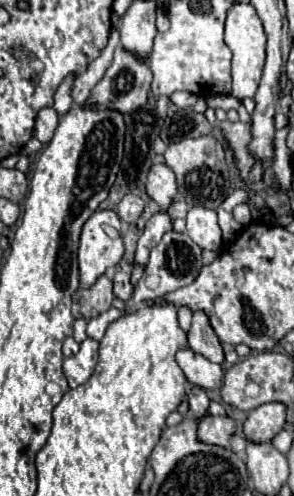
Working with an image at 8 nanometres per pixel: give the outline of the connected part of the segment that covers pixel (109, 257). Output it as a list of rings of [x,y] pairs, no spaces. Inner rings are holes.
[[[97,210],[91,214],[91,218],[85,222],[81,232],[81,244],[79,244],[79,278],[83,286],[91,286],[101,274],[105,274],[107,268],[117,266],[117,262],[123,256],[123,238],[121,238],[121,220],[113,210]],[[105,228],[115,228],[115,238],[107,234]]]

